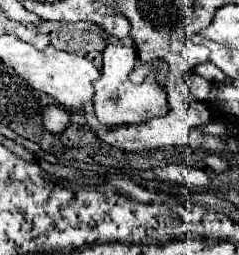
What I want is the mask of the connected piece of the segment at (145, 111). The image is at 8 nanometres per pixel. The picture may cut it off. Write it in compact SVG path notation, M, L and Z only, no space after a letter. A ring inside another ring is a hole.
M108 45L104 49L104 61L102 61L102 77L96 81L94 89L94 109L98 121L108 127L122 127L122 125L140 125L154 117L162 117L166 111L164 105L164 89L154 83L154 79L146 79L142 85L134 85L128 79L128 73L136 65L136 47L132 45Z

